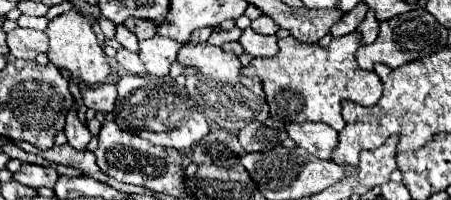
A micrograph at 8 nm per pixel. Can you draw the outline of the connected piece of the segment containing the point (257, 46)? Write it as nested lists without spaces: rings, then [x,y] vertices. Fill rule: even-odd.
[[[246,28],[238,42],[252,56],[274,56],[280,50],[278,36],[262,36],[262,34],[256,34],[252,28]]]

